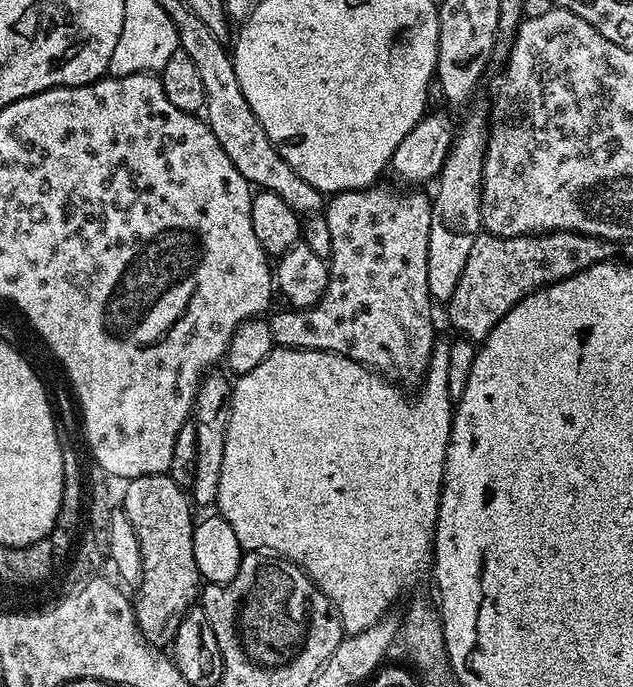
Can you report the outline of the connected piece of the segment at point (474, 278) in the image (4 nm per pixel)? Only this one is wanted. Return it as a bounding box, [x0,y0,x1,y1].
[446,232,617,342]

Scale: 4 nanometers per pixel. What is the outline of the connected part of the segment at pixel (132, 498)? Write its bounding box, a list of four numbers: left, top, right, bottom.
[122,474,202,637]

